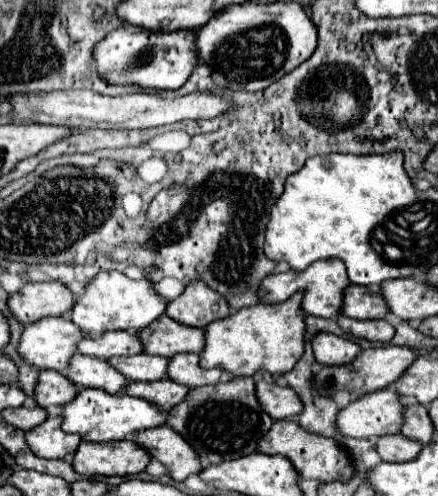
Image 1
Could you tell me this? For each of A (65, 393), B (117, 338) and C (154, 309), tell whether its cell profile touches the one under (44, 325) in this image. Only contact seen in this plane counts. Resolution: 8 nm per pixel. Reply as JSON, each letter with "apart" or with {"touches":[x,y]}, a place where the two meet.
{"A":{"touches":[52,369]},"B":{"touches":[78,341]},"C":{"touches":[76,325]}}

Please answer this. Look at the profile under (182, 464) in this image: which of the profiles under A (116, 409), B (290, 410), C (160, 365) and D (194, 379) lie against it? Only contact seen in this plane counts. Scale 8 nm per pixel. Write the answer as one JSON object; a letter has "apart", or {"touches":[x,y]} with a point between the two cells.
{"A":{"touches":[149,427]},"B":"apart","C":"apart","D":"apart"}

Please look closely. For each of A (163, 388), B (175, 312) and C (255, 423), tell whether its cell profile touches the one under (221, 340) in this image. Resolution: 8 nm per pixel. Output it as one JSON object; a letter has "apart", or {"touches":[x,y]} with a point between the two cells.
{"A":"apart","B":{"touches":[215,320]},"C":{"touches":[239,376]}}

